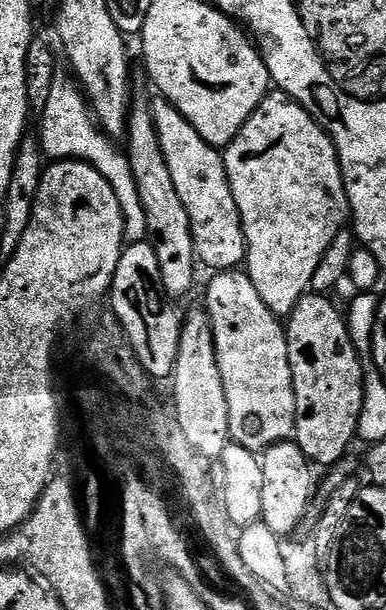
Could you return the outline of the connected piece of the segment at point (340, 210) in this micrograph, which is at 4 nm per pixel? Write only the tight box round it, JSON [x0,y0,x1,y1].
[223,92,352,319]

